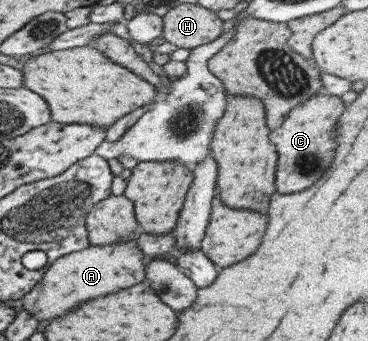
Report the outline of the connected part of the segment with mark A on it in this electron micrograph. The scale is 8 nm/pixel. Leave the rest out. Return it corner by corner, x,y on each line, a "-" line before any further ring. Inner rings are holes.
136,241
106,246
89,245
87,249
68,253
52,261
38,283
21,297
21,309
38,321
52,321
66,315
84,301
104,297
143,282
146,259
137,249

